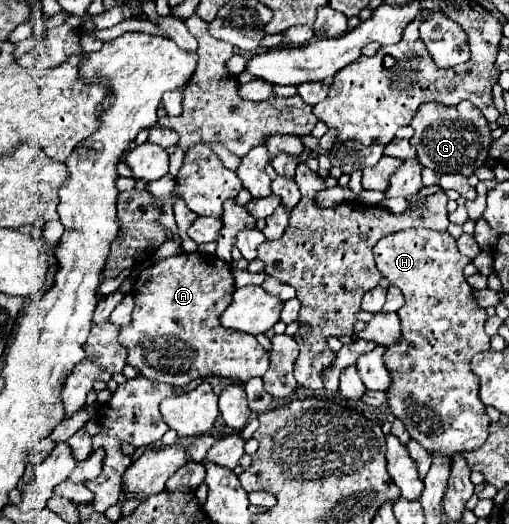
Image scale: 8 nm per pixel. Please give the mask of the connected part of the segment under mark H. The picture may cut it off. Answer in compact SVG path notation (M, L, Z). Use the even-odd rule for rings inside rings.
M408 229L396 235L384 237L374 247L374 261L378 271L390 285L398 287L406 303L398 309L398 317L402 323L402 333L398 343L386 347L384 351L384 365L392 375L392 385L388 387L388 403L392 405L392 415L398 417L410 437L418 441L430 453L438 451L452 457L458 449L480 447L488 437L490 419L484 411L482 401L478 399L478 377L470 371L470 359L476 353L490 349L490 337L484 333L486 311L480 309L472 297L472 289L464 277L464 267L470 263L470 257L464 257L456 249L456 241L450 233L440 233L432 229ZM410 403L418 405L420 421L416 423L410 415Z

